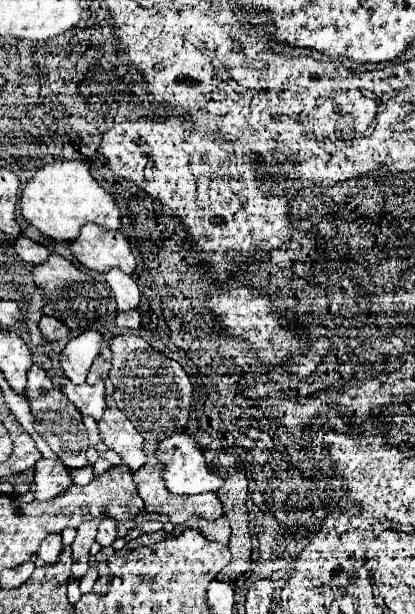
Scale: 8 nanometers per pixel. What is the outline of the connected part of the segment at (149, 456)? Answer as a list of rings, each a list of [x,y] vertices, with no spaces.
[[[145,442],[144,451],[146,451],[146,463],[134,473],[134,483],[136,483],[136,491],[138,495],[142,497],[144,505],[146,505],[146,511],[148,513],[164,513],[168,515],[170,523],[172,525],[182,525],[186,519],[190,519],[192,515],[198,515],[198,517],[204,517],[204,519],[218,519],[222,517],[222,505],[216,497],[216,493],[203,493],[195,495],[176,495],[170,493],[164,483],[162,483],[162,467],[158,467],[156,463],[156,450],[158,449],[158,443]]]

